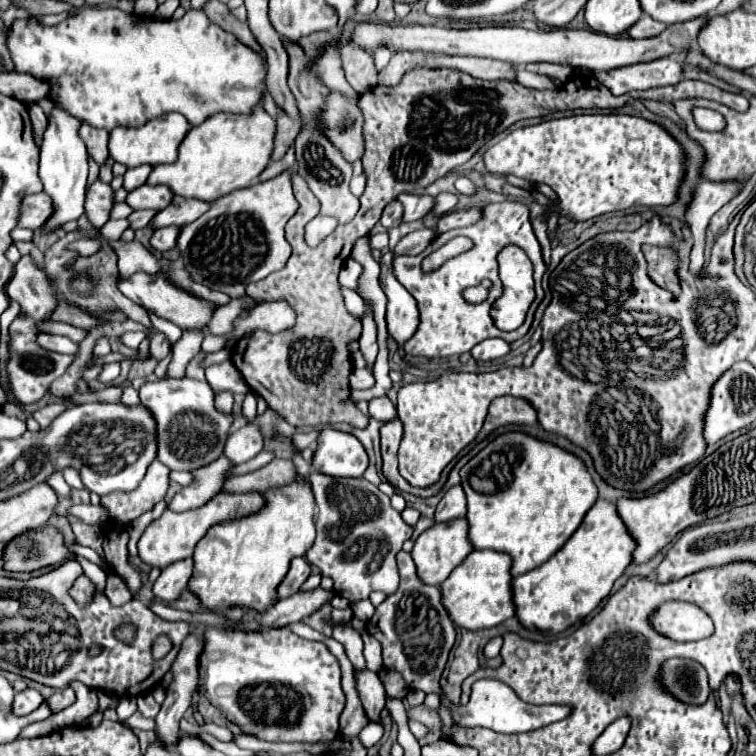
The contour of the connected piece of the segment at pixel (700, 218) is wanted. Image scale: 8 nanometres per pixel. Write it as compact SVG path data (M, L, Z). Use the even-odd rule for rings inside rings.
M705 181L699 183L695 197L687 209L687 223L693 233L693 251L691 251L691 271L699 273L699 269L705 263L703 251L705 251L705 227L709 219L725 205L729 203L737 193L741 191L741 185L737 181Z

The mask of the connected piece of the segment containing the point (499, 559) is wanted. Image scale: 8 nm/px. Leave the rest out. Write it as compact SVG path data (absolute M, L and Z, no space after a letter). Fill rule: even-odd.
M481 549L481 551L473 551L453 573L451 577L441 585L441 593L443 593L443 605L449 611L453 623L461 629L485 629L485 627L495 627L499 623L503 623L505 619L515 615L515 603L513 603L513 575L509 573L509 565L513 561L509 561L507 553L497 553L497 551L489 551L489 549Z

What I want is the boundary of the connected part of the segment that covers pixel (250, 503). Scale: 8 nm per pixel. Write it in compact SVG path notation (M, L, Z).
M221 491L217 493L211 501L207 501L205 505L197 507L197 509L189 509L189 511L183 511L183 513L177 513L177 511L171 511L171 509L165 509L165 513L155 519L147 529L145 533L141 535L137 547L139 547L139 557L141 561L149 563L149 565L155 565L159 569L175 563L175 561L181 561L181 559L187 559L187 557L193 557L193 549L195 545L199 543L199 539L205 537L205 533L217 525L217 523L225 523L227 519L239 519L239 517L245 517L249 509L263 509L265 507L265 497L261 491L247 491L247 493L229 493L229 491Z

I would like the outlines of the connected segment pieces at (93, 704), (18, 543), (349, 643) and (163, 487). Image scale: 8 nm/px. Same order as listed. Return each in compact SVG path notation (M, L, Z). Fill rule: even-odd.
M71 683L71 687L75 689L76 701L68 708L49 716L49 719L25 727L21 733L21 739L39 737L39 735L63 729L63 727L81 725L81 721L89 719L97 711L97 691L95 689L81 685L81 683Z
M43 527L33 533L23 533L9 541L3 549L3 571L37 571L57 563L65 563L71 551L63 543L63 533L55 527Z
M333 629L333 639L345 647L345 653L355 669L365 669L363 641L355 629Z
M151 461L145 479L135 491L129 493L111 493L101 497L101 505L109 509L109 517L115 519L115 527L125 527L141 513L153 509L165 497L169 487L169 469L161 461Z

